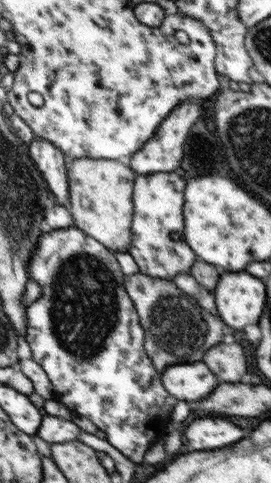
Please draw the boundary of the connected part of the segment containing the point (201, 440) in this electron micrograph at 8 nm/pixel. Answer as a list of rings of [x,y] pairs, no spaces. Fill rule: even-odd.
[[[195,419],[185,425],[185,439],[195,451],[219,449],[245,437],[245,431],[225,419]]]

